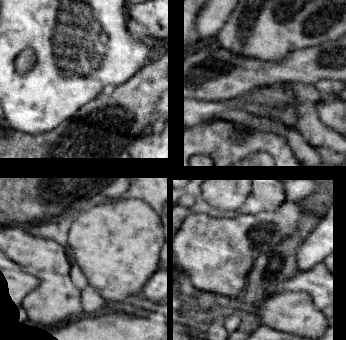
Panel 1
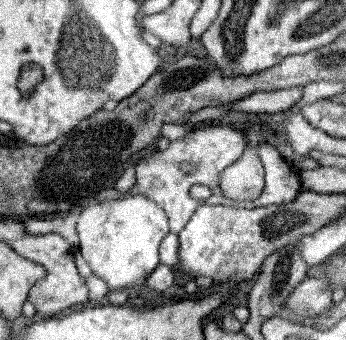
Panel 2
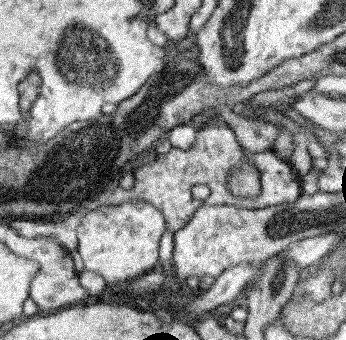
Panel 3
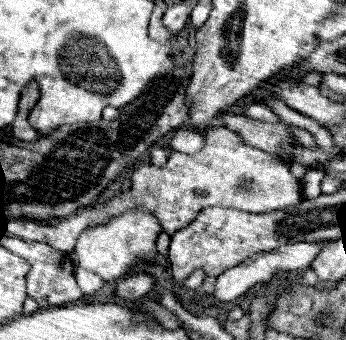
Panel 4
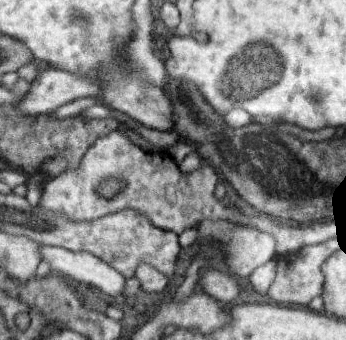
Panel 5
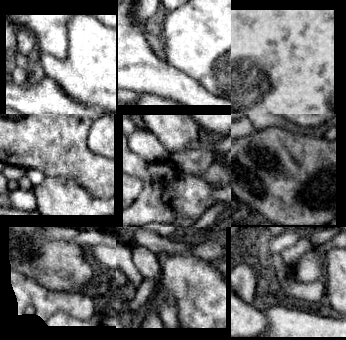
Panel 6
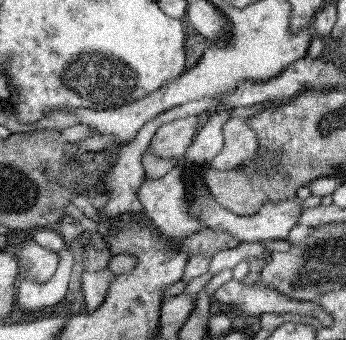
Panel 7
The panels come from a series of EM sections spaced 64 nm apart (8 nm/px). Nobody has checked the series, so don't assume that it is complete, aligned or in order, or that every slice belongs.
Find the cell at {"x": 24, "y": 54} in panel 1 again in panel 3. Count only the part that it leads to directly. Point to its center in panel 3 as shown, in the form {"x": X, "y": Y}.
{"x": 29, "y": 89}

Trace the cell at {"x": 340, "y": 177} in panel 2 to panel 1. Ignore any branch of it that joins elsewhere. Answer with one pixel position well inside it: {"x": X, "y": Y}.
{"x": 296, "y": 189}

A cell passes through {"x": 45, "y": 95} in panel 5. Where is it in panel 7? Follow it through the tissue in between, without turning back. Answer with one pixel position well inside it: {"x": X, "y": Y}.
{"x": 258, "y": 46}

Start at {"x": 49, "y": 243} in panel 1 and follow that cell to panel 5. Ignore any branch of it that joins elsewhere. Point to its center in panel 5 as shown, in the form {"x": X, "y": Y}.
{"x": 298, "y": 280}

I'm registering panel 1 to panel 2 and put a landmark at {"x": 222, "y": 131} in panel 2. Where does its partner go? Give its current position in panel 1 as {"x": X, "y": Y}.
{"x": 233, "y": 126}

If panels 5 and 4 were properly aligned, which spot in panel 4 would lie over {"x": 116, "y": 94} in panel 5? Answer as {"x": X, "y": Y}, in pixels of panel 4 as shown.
{"x": 229, "y": 94}

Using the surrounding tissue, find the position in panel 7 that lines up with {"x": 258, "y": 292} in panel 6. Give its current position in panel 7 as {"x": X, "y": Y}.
{"x": 87, "y": 296}

